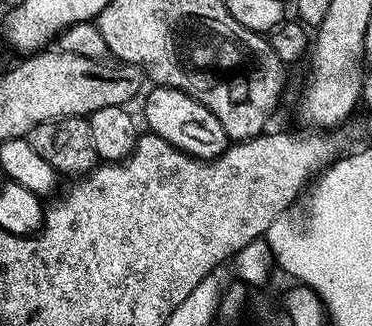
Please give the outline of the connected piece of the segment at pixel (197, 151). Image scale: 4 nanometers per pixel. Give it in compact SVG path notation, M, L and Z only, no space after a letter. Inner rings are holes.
M172 87L153 90L143 105L143 117L147 120L146 128L150 132L165 139L181 152L190 157L199 157L202 161L212 161L221 156L229 144L229 134L225 127L221 127L217 115L213 115L209 107L201 107L201 103L185 95L185 91L177 91Z

